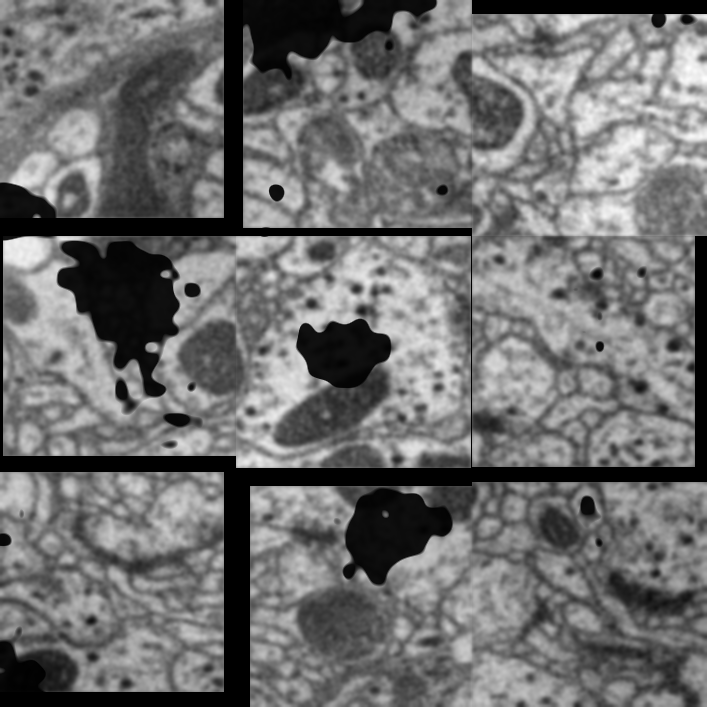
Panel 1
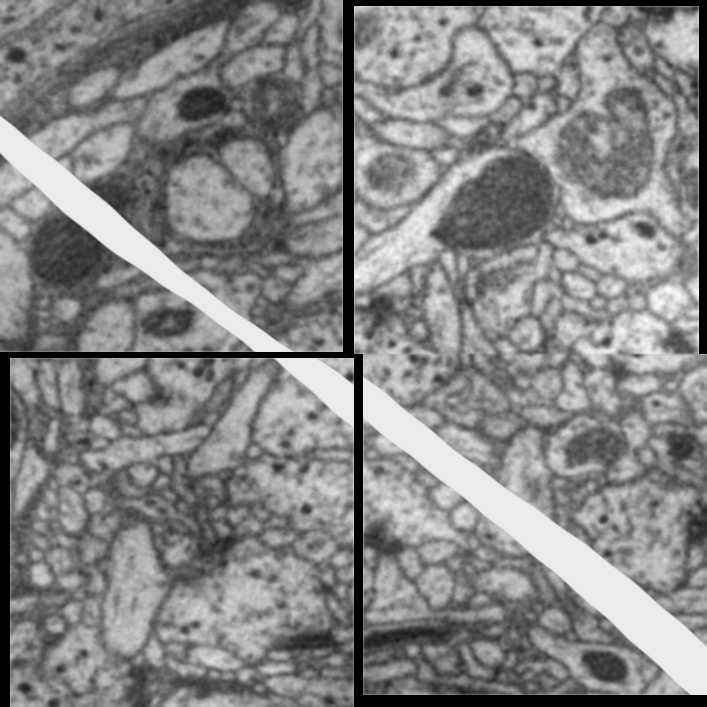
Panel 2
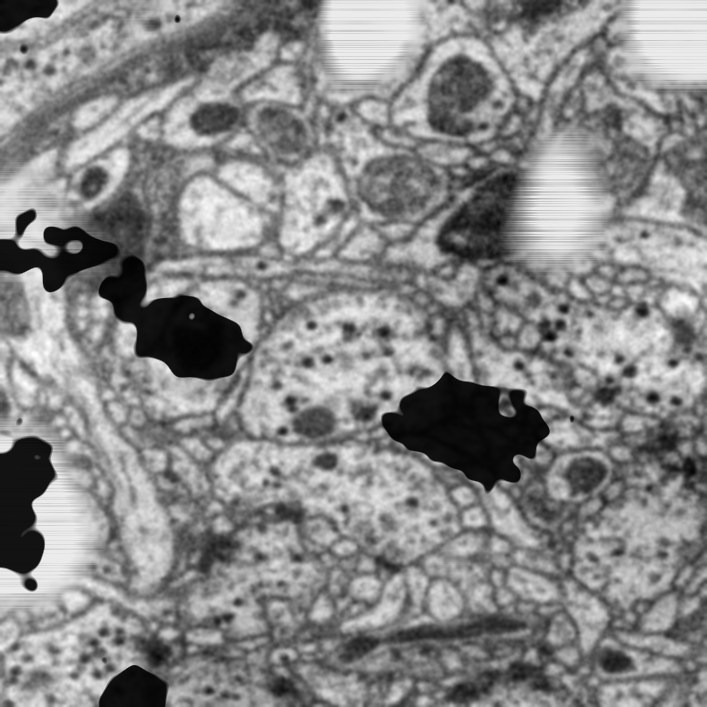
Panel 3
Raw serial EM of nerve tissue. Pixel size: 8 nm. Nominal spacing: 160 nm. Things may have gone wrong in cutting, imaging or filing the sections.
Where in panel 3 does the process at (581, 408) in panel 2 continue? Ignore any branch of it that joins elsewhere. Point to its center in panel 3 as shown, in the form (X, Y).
(564, 434)

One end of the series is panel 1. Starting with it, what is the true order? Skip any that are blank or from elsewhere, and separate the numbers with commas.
1, 3, 2

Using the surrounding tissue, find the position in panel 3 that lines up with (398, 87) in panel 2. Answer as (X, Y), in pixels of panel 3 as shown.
(388, 104)

